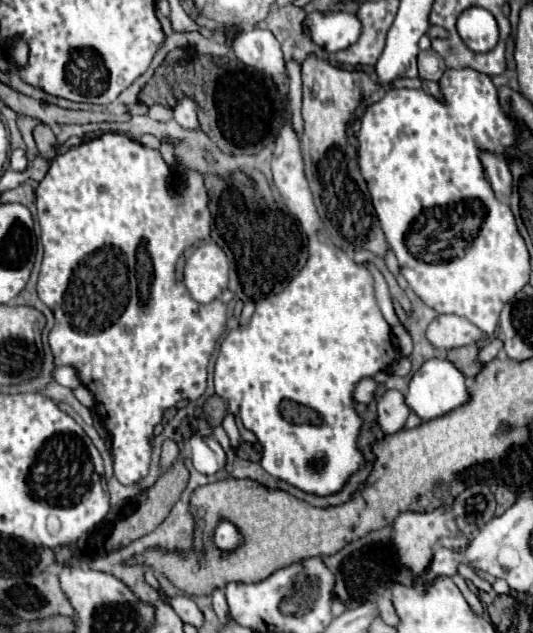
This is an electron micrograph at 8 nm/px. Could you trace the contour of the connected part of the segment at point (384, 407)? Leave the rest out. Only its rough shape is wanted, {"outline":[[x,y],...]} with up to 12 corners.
{"outline":[[399,390],[377,398],[377,420],[385,434],[405,426],[411,410]]}

